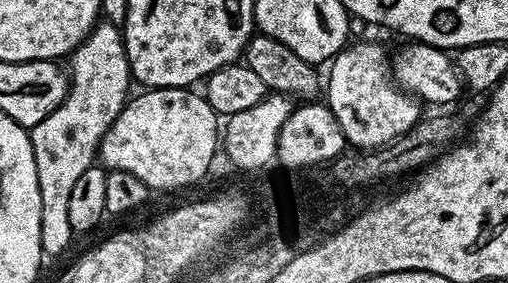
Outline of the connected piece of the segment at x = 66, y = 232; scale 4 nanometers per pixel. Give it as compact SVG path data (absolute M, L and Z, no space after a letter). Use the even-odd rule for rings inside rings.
M103 19L96 24L90 35L73 50L69 55L69 80L71 90L67 97L41 123L37 123L29 131L31 135L31 146L33 147L33 159L37 163L38 190L41 191L41 245L46 256L61 254L74 240L75 234L69 224L69 198L77 178L82 175L91 165L96 164L99 144L103 142L105 131L121 115L124 105L129 100L132 92L133 78L127 52L123 46L123 35L120 26L111 21Z

